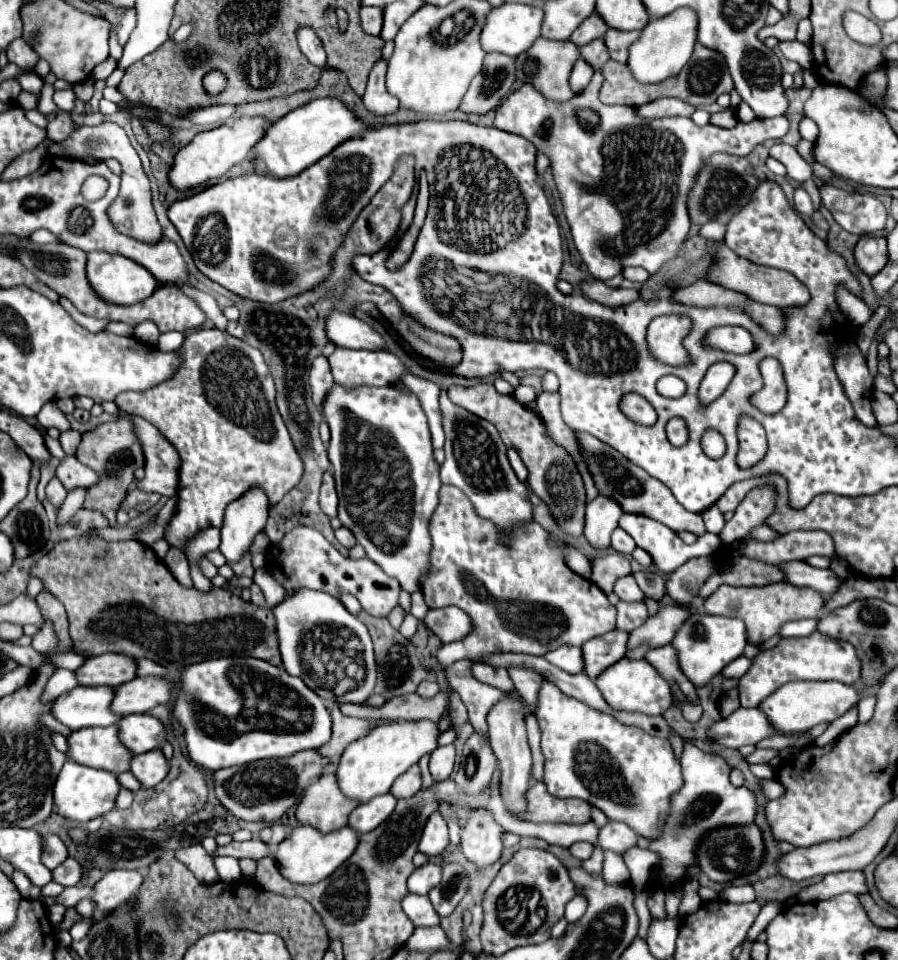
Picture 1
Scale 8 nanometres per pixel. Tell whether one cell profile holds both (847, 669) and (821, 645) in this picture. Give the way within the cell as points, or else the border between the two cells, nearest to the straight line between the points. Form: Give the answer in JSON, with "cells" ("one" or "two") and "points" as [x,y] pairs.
{"cells":"one","points":[[832,658]]}

